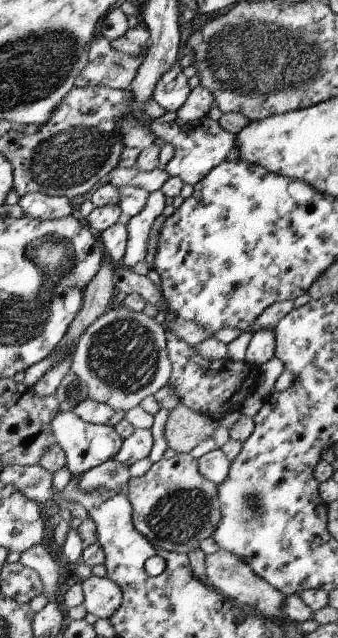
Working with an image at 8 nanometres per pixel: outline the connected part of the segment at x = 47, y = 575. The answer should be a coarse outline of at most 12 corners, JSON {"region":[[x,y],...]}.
{"region":[[41,541],[18,561],[34,570],[48,601],[59,592],[59,560]]}

